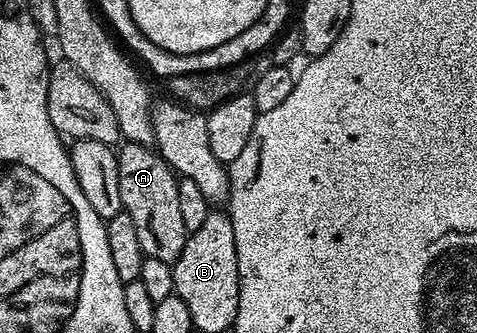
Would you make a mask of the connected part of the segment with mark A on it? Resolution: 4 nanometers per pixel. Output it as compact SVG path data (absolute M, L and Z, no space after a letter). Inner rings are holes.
M125 142L117 150L117 163L119 192L123 196L121 209L124 214L131 216L131 220L135 220L139 248L143 248L146 258L172 264L179 252L183 252L183 244L187 237L179 209L178 175L161 159L156 149L134 142Z

